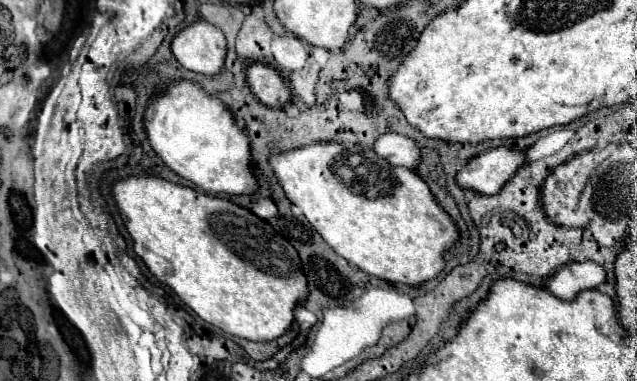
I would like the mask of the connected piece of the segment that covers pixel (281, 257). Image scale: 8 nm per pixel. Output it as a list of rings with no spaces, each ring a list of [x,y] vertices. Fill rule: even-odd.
[[[130,177],[116,181],[112,195],[134,241],[136,255],[146,263],[152,275],[172,287],[198,317],[228,335],[258,343],[274,341],[290,329],[294,309],[308,295],[308,283],[296,249],[286,237],[276,233],[268,221],[222,197],[212,197],[160,177]]]

